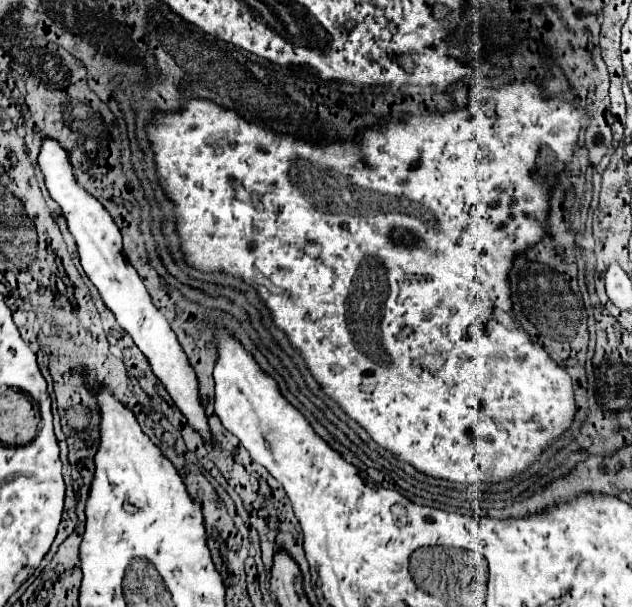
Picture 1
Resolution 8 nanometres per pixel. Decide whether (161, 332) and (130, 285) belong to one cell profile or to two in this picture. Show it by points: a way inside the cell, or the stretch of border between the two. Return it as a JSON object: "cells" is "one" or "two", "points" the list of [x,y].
{"cells":"one","points":[[147,306]]}

